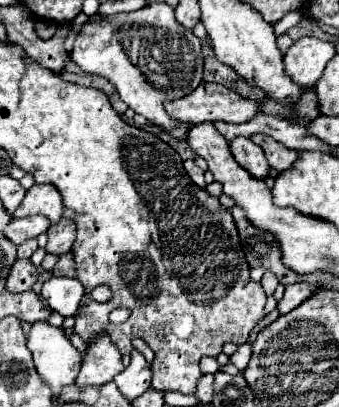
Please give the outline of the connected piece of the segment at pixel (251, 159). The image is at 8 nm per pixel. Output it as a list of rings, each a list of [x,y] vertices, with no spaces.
[[[235,137],[231,141],[231,153],[237,163],[243,165],[255,179],[269,177],[269,163],[265,159],[265,153],[259,145],[255,145],[247,137]]]

